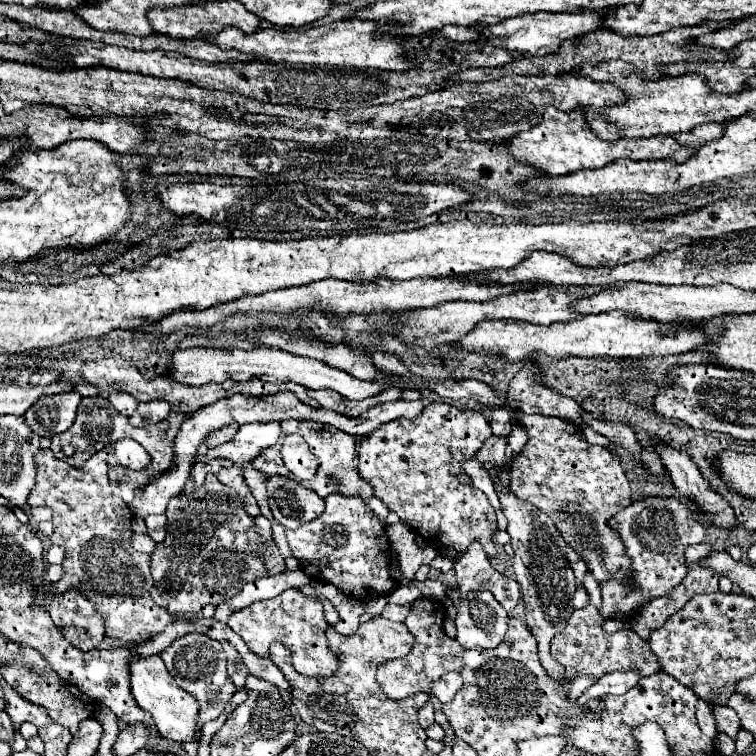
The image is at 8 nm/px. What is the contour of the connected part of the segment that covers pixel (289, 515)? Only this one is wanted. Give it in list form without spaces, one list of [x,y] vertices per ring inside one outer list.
[[[272,475],[266,479],[266,487],[272,517],[286,529],[298,529],[324,511],[324,499],[290,477]]]

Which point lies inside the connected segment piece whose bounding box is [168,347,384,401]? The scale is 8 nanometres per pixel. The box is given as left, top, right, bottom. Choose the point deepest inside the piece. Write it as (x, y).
(194, 366)

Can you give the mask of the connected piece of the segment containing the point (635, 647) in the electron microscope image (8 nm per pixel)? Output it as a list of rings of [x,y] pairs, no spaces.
[[[592,605],[576,609],[570,615],[564,631],[558,633],[550,643],[550,655],[566,669],[562,685],[568,687],[566,697],[572,701],[576,701],[590,685],[594,685],[606,673],[640,671],[640,675],[646,677],[660,671],[658,661],[654,659],[654,653],[650,651],[650,645],[644,639],[640,639],[632,629],[622,629],[610,635],[600,627],[602,621],[604,619]]]

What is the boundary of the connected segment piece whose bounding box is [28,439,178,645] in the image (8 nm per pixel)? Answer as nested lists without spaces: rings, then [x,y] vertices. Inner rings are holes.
[[[132,439],[116,441],[98,455],[92,455],[82,469],[74,469],[68,463],[54,459],[50,449],[40,449],[34,461],[36,483],[30,491],[28,505],[48,505],[54,511],[54,533],[50,541],[66,549],[66,559],[62,563],[66,573],[52,587],[50,595],[78,587],[84,595],[90,595],[90,601],[104,615],[106,635],[118,637],[126,645],[146,641],[158,635],[166,625],[178,621],[176,615],[170,615],[152,601],[150,587],[154,581],[150,575],[150,557],[134,551],[130,543],[132,511],[122,499],[112,495],[108,483],[108,470],[114,465],[134,471],[145,469],[150,463],[150,455],[144,447]],[[86,589],[90,589],[90,593]]]

